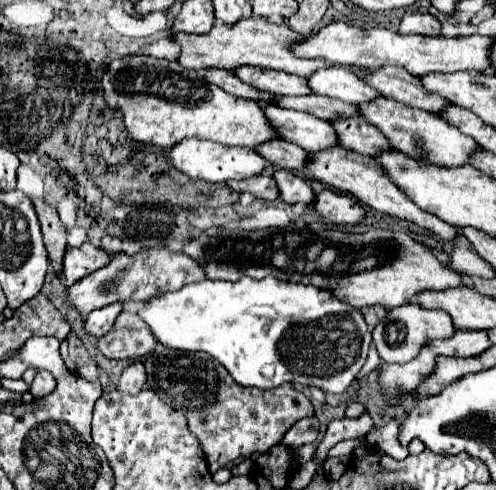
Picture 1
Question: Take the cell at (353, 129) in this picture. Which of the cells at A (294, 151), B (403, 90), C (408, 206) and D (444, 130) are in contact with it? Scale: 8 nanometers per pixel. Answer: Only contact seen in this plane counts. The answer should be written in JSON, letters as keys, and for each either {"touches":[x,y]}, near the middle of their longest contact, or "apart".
{"A":"apart","B":"apart","C":{"touches":[356,152]},"D":{"touches":[379,130]}}

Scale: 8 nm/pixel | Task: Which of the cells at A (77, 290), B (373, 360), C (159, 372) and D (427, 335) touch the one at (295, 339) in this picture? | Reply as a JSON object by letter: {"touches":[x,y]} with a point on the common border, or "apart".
{"A":{"touches":[174,290]},"B":{"touches":[364,362]},"C":{"touches":[229,372]},"D":{"touches":[371,336]}}

